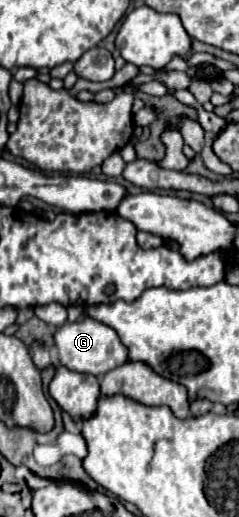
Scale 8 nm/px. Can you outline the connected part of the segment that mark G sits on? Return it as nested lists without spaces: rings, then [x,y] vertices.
[[[76,320],[76,322],[66,322],[64,326],[56,328],[54,332],[54,346],[58,350],[58,360],[60,366],[66,366],[68,370],[76,370],[76,372],[86,372],[86,374],[106,374],[108,370],[122,366],[126,360],[124,356],[128,356],[128,352],[124,352],[124,346],[120,344],[116,332],[112,332],[112,328],[104,328],[104,324],[96,322],[96,320]]]

